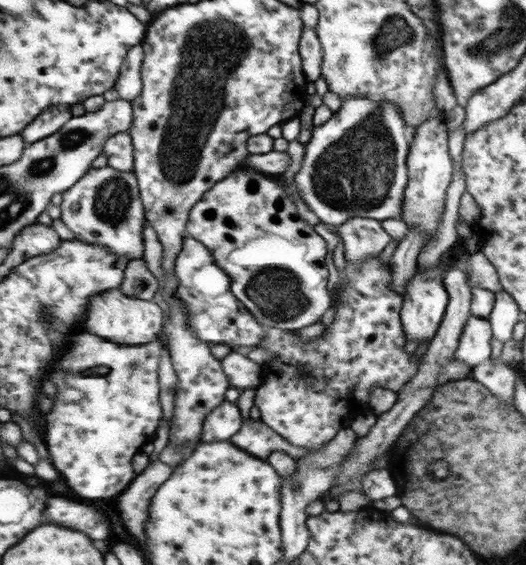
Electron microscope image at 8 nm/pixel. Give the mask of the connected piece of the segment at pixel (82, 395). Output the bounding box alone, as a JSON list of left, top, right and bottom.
[45,328,164,501]

